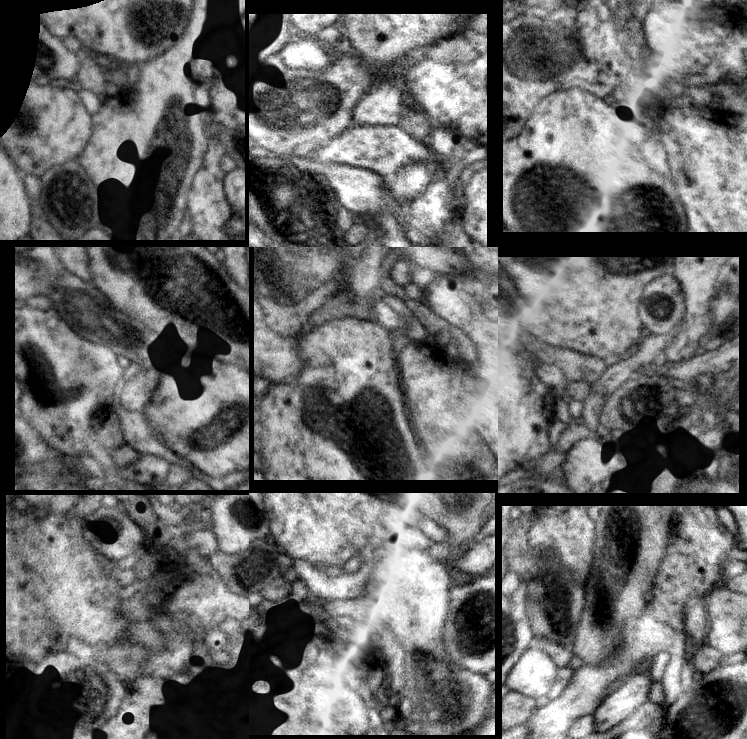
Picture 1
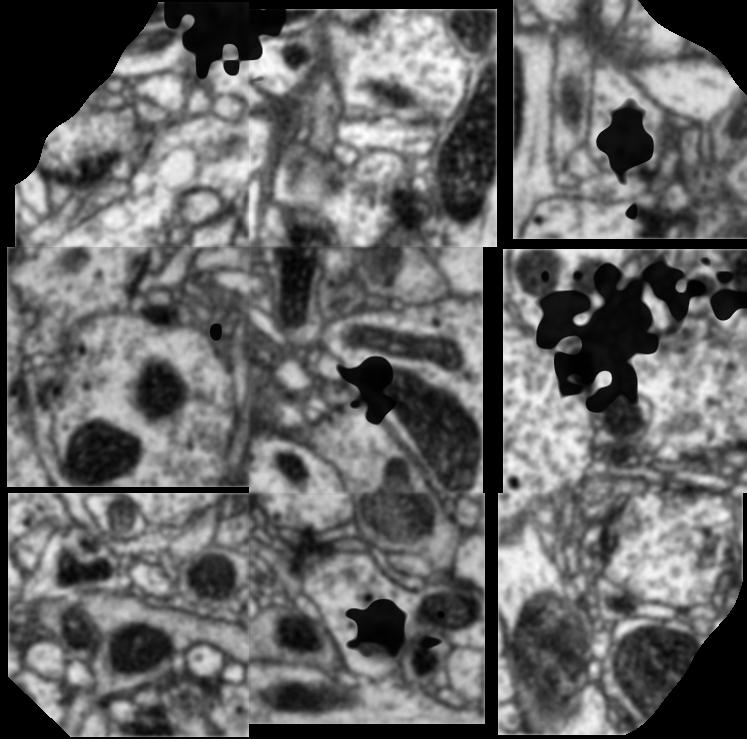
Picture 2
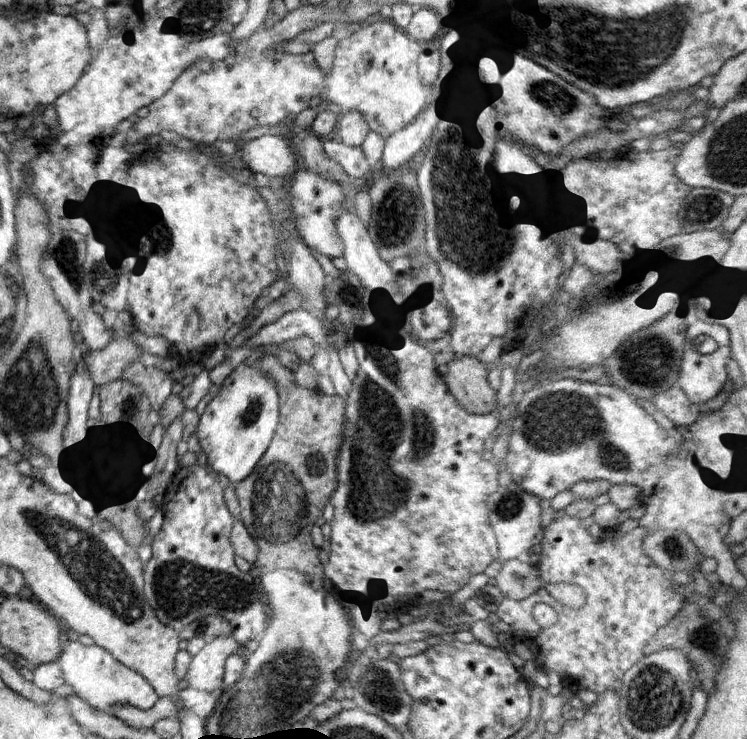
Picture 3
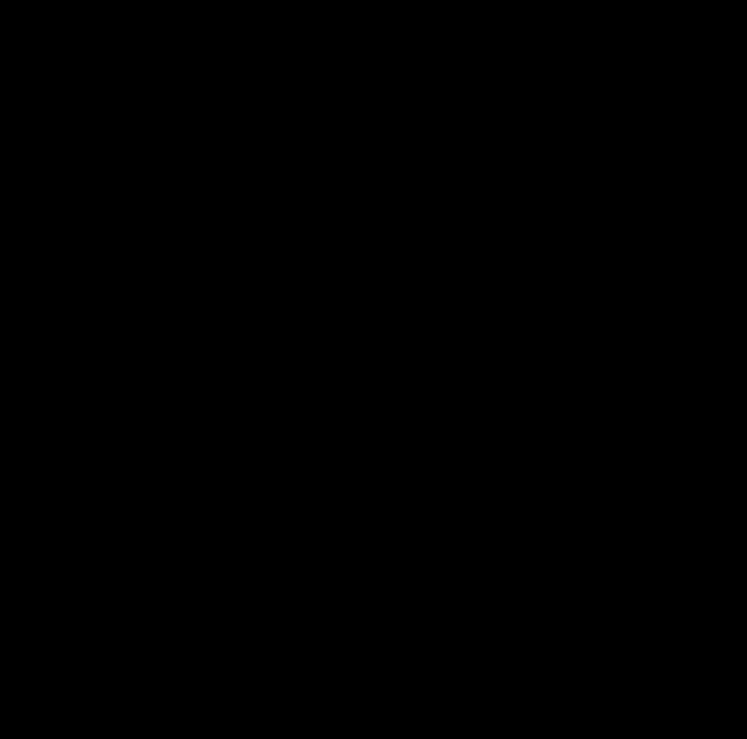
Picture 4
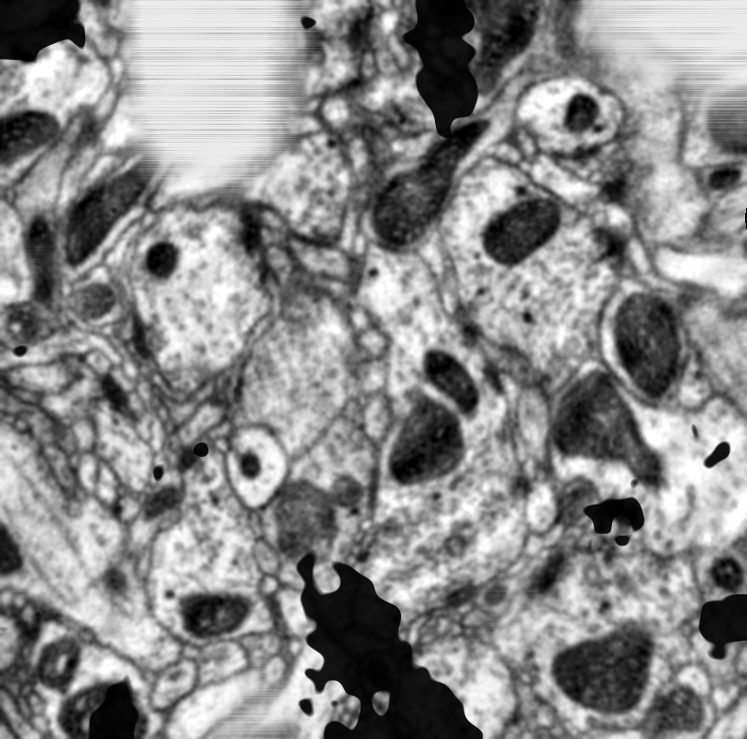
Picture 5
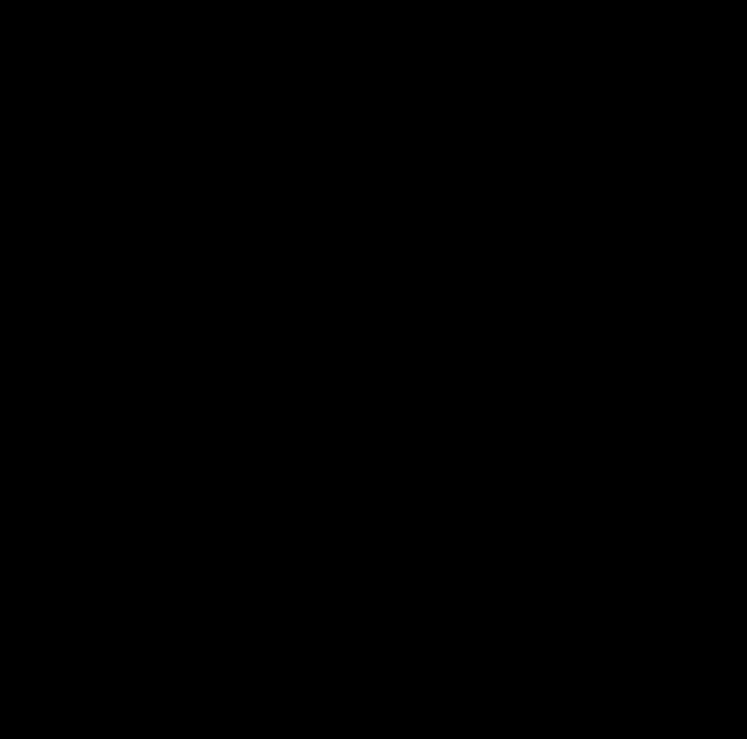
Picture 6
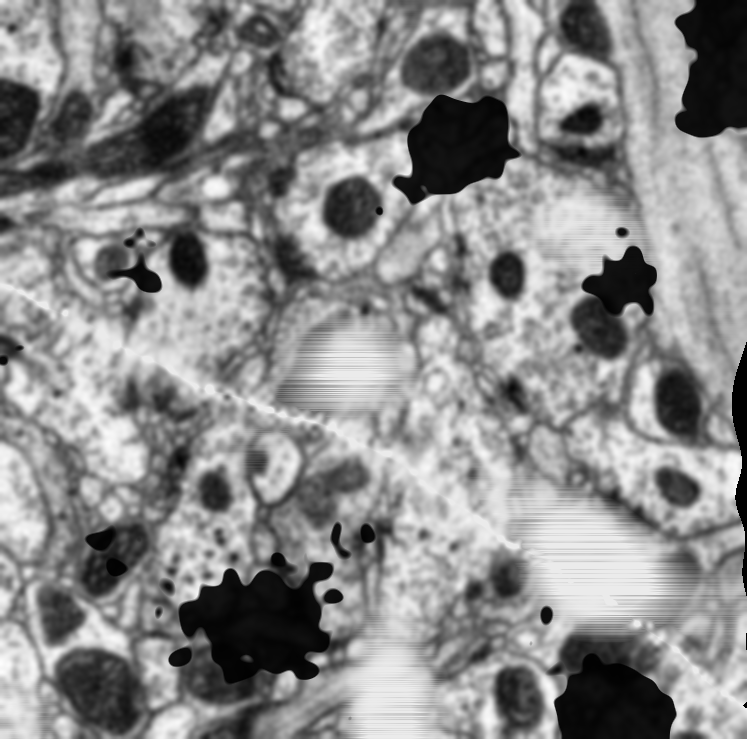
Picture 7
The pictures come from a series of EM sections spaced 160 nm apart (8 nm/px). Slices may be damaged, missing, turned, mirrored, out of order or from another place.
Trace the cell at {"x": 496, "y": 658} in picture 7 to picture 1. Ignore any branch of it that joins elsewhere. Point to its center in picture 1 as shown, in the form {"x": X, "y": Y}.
{"x": 306, "y": 703}

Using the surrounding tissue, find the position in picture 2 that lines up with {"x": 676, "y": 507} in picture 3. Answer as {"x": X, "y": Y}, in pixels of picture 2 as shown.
{"x": 692, "y": 255}

